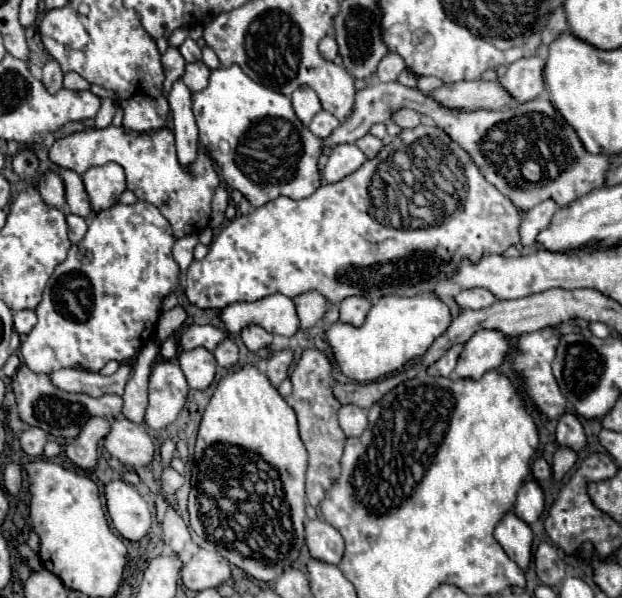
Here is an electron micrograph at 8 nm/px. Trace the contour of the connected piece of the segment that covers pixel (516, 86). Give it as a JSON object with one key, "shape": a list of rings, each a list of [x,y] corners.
{"shape":[[[528,57],[514,61],[504,79],[498,79],[498,83],[510,93],[510,97],[516,103],[526,103],[544,93],[544,81],[542,81],[542,69],[544,69],[542,57]]]}

